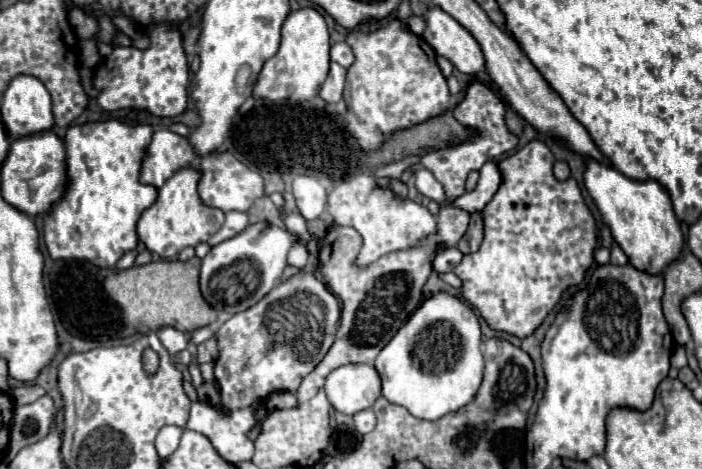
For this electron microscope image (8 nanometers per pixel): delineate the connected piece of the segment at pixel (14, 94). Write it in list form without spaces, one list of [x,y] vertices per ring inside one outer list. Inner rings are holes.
[[[15,76],[1,96],[1,120],[11,138],[53,128],[51,96],[39,78]]]

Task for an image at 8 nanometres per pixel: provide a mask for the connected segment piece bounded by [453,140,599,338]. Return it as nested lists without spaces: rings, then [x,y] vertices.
[[[541,140],[529,142],[517,154],[499,162],[503,184],[493,200],[481,210],[485,220],[483,244],[477,252],[465,254],[461,264],[453,270],[463,282],[461,296],[479,310],[489,328],[509,332],[517,338],[531,336],[559,302],[561,294],[585,278],[585,272],[593,262],[593,252],[599,246],[595,218],[591,216],[577,182],[573,178],[563,182],[555,180],[553,162],[551,150]]]

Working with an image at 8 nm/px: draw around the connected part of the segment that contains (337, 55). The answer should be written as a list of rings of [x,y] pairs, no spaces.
[[[337,42],[337,44],[331,48],[331,60],[337,62],[337,64],[341,64],[343,68],[349,68],[349,66],[353,64],[355,56],[353,56],[353,50],[349,48],[347,42]]]

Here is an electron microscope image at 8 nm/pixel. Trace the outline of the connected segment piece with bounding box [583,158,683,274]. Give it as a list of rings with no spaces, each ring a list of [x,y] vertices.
[[[587,158],[585,188],[597,204],[603,222],[611,228],[615,242],[623,248],[629,262],[649,274],[659,274],[683,252],[683,234],[673,212],[667,190],[657,180],[633,180],[605,162]]]

